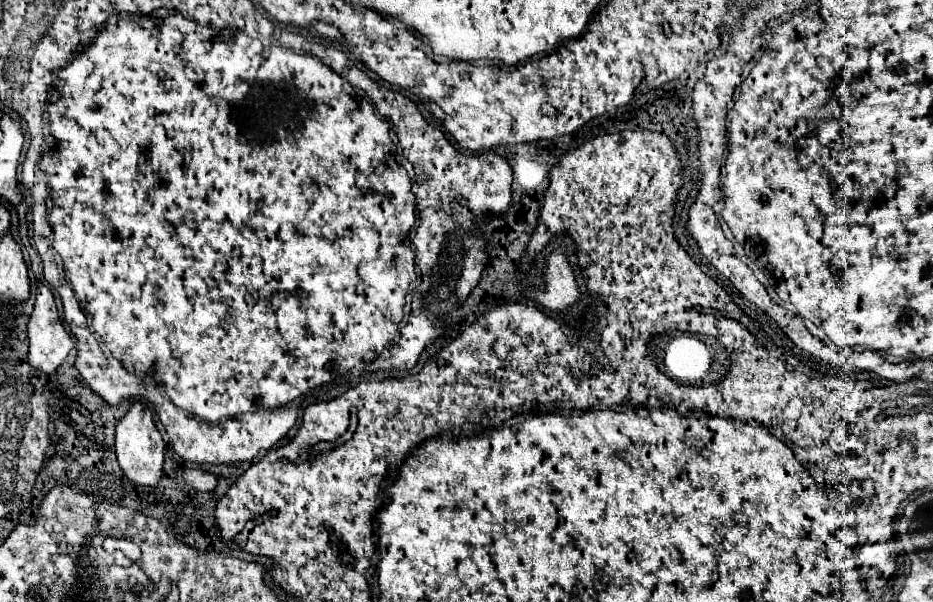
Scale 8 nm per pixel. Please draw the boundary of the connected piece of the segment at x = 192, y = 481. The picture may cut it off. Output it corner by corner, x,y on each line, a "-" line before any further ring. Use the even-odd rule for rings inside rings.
190,467
190,469
184,469
184,479
190,487
198,489
198,491
214,491
216,487
216,477
208,471
202,471
200,467

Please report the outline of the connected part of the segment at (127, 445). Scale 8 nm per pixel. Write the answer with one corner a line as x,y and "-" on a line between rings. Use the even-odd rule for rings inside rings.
134,403
126,417
116,425
116,445
114,445
120,469
124,475
136,483
154,487
162,477
162,463
164,463
164,441
160,437
160,431
154,425
152,411
144,407
142,403

